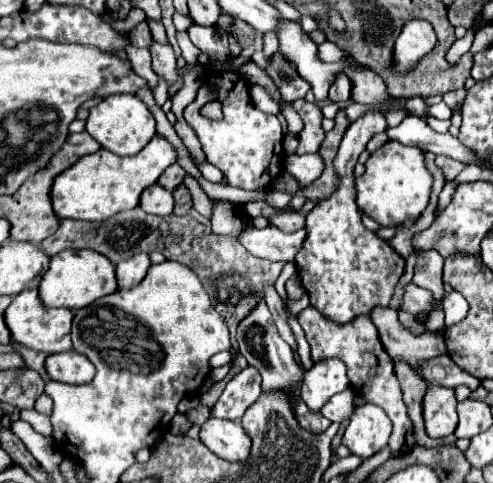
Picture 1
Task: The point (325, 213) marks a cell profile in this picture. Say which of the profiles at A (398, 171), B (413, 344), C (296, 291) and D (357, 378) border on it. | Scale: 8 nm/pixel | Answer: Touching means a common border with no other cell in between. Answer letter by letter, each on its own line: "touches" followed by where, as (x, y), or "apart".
A: touches (354, 197)
B: touches (376, 306)
C: touches (302, 282)
D: touches (334, 320)

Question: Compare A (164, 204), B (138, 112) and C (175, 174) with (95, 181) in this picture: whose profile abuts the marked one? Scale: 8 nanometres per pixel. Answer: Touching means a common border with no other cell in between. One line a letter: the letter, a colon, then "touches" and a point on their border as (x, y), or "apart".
A: touches (143, 191)
B: touches (128, 155)
C: touches (163, 171)

